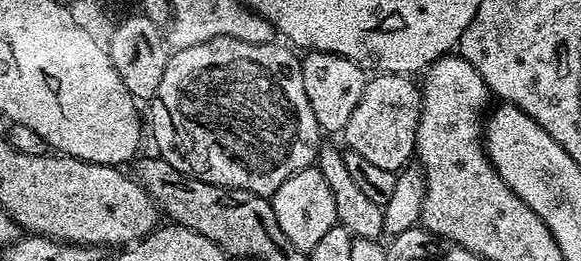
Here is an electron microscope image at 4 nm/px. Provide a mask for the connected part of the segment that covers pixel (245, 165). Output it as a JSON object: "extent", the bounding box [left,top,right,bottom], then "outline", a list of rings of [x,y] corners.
{"extent":[149,37,321,197],"outline":[[[213,37],[209,41],[201,41],[197,45],[178,48],[165,65],[161,85],[158,86],[156,95],[149,102],[149,108],[151,108],[149,135],[150,138],[151,135],[155,138],[156,149],[154,148],[154,150],[157,152],[158,158],[169,161],[169,165],[173,165],[173,169],[186,175],[192,175],[194,179],[222,187],[245,189],[249,193],[271,197],[287,178],[312,166],[319,158],[321,132],[317,125],[317,117],[313,117],[313,105],[309,105],[309,97],[305,94],[305,81],[301,77],[302,68],[300,56],[290,46],[279,41],[265,45],[253,45],[249,41],[237,41],[237,37]]]}

